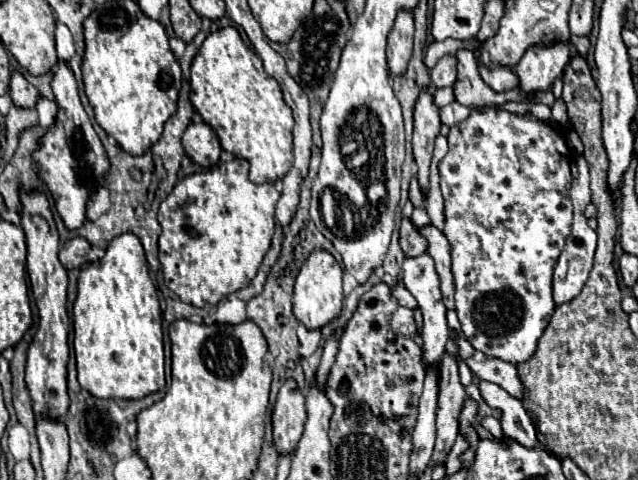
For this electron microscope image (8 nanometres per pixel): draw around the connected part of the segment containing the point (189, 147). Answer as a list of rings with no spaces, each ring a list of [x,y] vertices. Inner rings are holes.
[[[204,121],[188,125],[188,129],[182,135],[182,145],[186,155],[204,169],[214,167],[222,153],[222,147],[214,129]]]

